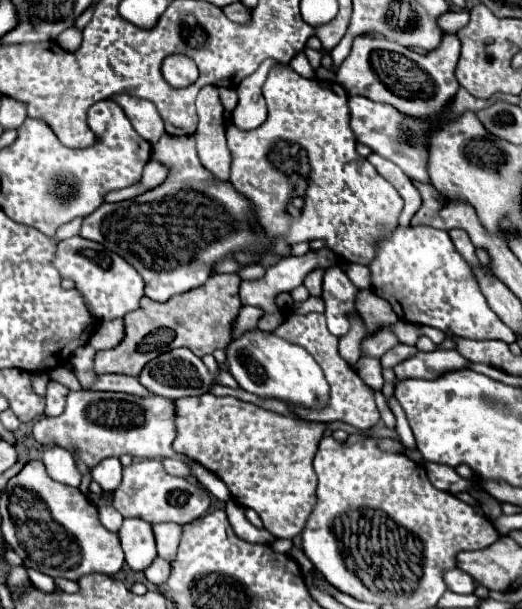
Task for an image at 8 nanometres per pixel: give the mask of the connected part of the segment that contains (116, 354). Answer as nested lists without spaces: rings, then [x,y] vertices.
[[[235,273],[213,274],[205,287],[197,287],[197,291],[187,291],[185,295],[173,295],[173,299],[165,303],[143,297],[139,309],[125,315],[125,339],[115,349],[97,353],[93,365],[95,375],[119,373],[139,377],[145,363],[177,347],[187,347],[197,357],[205,357],[215,349],[225,349],[231,339],[233,323],[243,307],[239,301],[240,283],[241,278]]]

